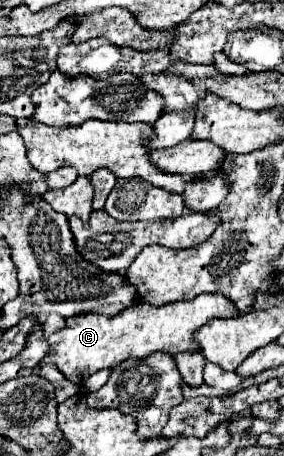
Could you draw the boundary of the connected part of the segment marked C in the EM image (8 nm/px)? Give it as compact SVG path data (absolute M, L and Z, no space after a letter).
M207 293L191 301L177 301L161 307L137 303L135 307L125 309L113 317L49 315L43 323L43 337L49 343L49 357L45 357L41 365L49 363L57 367L75 385L83 385L95 371L105 367L113 369L129 357L141 359L153 351L165 351L169 355L181 351L195 351L197 343L193 341L193 331L197 331L213 317L237 317L237 309L225 297Z

